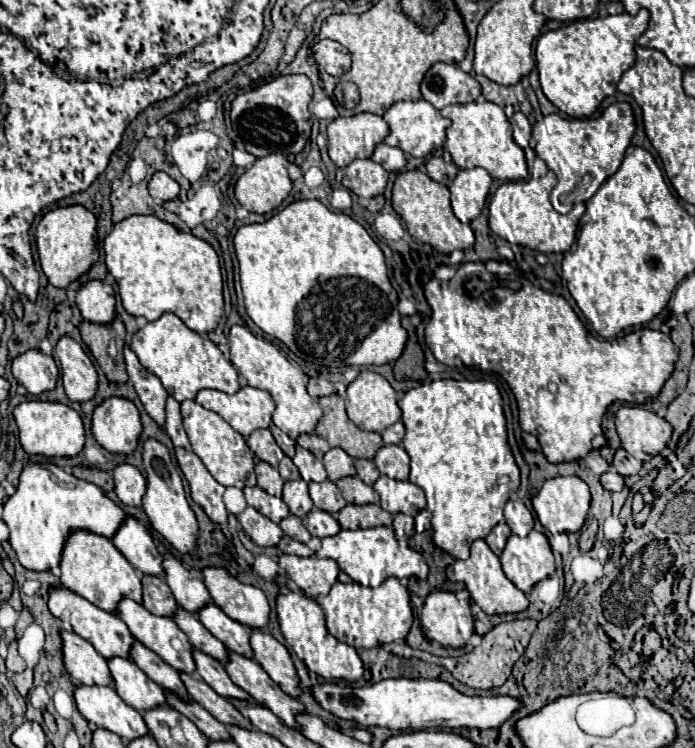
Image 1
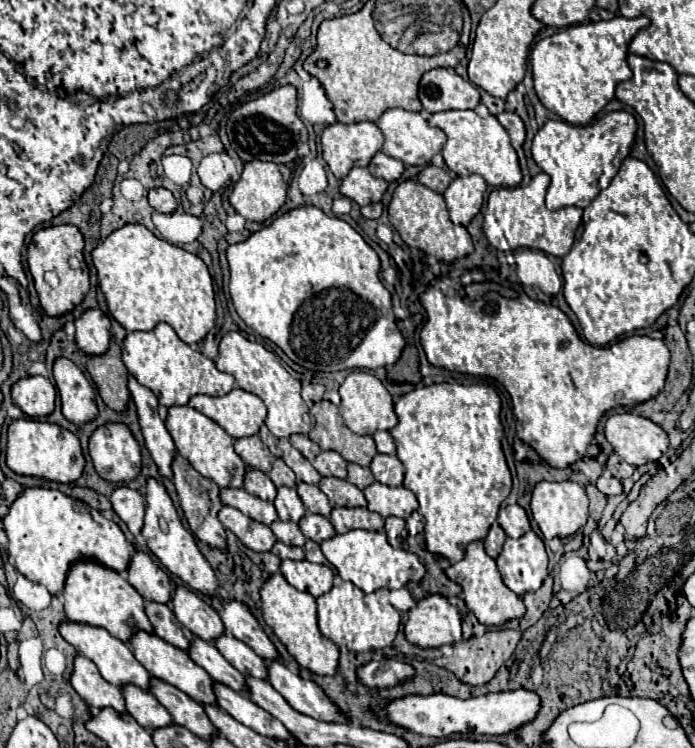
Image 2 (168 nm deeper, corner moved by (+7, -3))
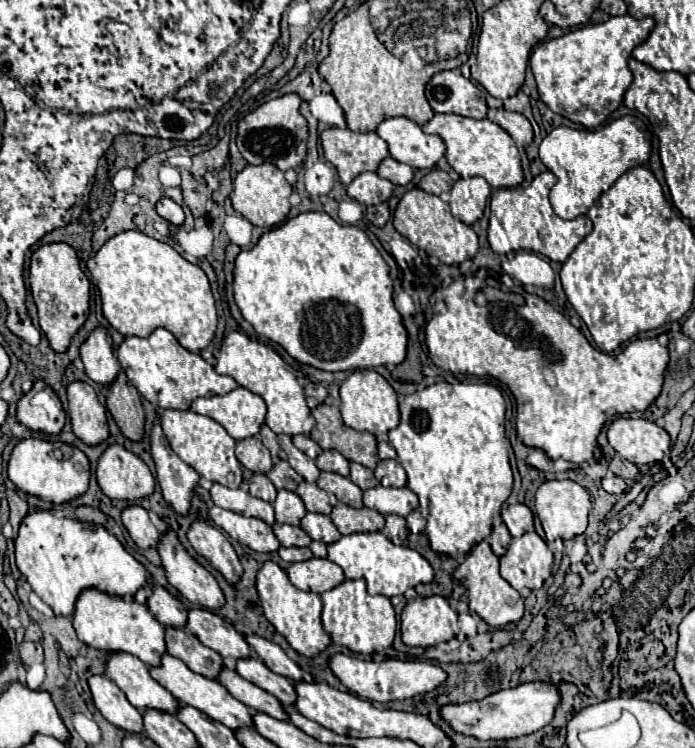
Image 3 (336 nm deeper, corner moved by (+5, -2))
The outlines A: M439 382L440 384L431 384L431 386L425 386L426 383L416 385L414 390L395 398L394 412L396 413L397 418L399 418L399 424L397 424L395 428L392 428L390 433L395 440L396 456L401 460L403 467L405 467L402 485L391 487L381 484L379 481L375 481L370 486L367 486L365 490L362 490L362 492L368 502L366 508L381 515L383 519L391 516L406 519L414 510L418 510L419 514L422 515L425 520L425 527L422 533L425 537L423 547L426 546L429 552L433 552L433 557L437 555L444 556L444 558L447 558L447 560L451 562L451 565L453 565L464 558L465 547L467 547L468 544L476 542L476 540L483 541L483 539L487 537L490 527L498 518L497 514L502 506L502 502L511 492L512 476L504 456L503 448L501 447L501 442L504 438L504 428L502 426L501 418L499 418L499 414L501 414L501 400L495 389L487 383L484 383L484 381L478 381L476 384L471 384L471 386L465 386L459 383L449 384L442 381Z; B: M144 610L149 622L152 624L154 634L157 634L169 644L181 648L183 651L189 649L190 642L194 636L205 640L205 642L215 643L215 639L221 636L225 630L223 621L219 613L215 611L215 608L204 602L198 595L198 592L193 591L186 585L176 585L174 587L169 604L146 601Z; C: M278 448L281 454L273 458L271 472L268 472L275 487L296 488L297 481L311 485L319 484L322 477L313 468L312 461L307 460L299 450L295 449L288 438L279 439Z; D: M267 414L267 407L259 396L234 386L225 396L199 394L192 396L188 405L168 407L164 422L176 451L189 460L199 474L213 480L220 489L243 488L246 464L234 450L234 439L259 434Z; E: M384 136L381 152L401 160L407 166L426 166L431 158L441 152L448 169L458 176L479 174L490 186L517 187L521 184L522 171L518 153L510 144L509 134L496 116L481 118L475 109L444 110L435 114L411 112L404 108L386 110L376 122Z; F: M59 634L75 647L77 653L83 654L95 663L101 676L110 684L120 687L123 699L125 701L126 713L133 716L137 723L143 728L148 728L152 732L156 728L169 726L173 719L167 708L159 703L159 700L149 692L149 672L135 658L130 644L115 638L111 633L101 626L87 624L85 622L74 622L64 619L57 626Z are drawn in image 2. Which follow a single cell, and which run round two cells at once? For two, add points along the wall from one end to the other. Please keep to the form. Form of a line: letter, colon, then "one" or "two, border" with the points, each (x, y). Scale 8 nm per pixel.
A: two, border (401, 485), (404, 485), (414, 495), (418, 503), (418, 509)
B: two, border (169, 604), (174, 615), (194, 635)
C: two, border (279, 456), (294, 473), (297, 480)
D: two, border (188, 405), (213, 419), (233, 439)
E: two, border (425, 115), (425, 119), (431, 125), (435, 125), (446, 135), (441, 151)
F: two, border (119, 686), (123, 683), (131, 682), (147, 689)

